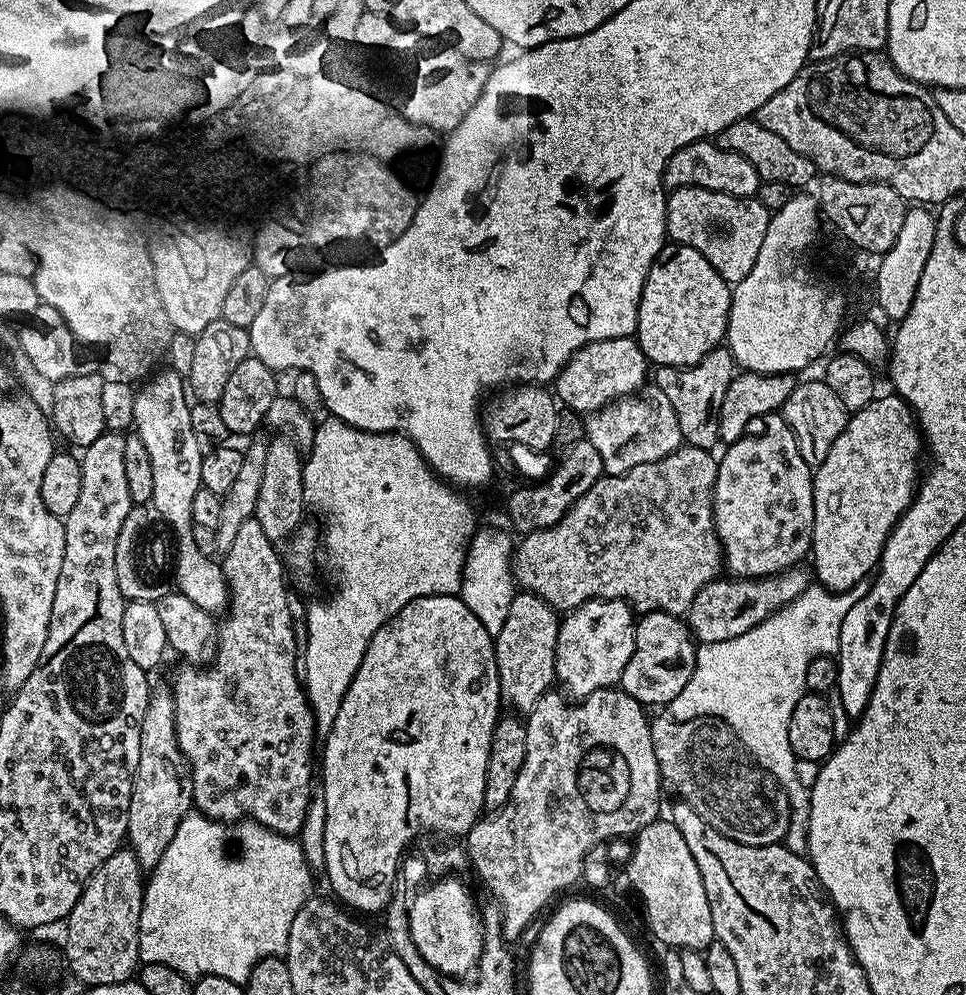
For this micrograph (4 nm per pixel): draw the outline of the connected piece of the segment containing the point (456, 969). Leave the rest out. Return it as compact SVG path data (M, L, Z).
M437 879L429 888L421 887L411 897L408 905L409 936L418 952L424 952L432 964L440 964L448 977L464 978L480 960L484 926L471 890L462 881L452 879Z

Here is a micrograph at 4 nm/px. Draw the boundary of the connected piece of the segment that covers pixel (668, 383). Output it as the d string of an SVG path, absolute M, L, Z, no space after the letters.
M727 346L710 350L706 358L688 368L657 367L655 387L666 394L670 407L674 410L674 418L678 418L680 439L689 448L715 449L720 444L718 434L718 416L722 410L722 397L726 394L726 386L730 386L738 365L732 358L732 351Z

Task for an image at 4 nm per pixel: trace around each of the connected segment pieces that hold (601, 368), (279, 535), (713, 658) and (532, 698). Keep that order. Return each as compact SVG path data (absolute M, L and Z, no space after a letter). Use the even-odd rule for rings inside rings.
M632 336L590 342L576 351L556 375L554 396L564 408L573 408L575 412L598 412L639 393L645 387L644 375L648 368L650 372L650 362L644 357L640 343Z
M277 435L276 440L267 441L266 467L262 473L262 487L258 490L258 506L254 519L262 526L266 538L273 542L284 542L291 537L297 528L301 527L300 520L306 513L304 498L304 460L301 449L297 448L287 436Z
M864 581L846 592L832 592L819 582L809 583L808 588L782 610L766 618L758 626L730 638L726 642L700 644L696 649L694 674L690 682L682 686L678 698L666 706L667 715L673 720L693 720L699 716L711 716L713 720L724 720L732 727L737 741L748 751L763 772L770 773L790 802L790 826L783 838L783 845L794 854L808 855L808 823L810 822L810 789L820 773L820 764L815 760L797 760L794 750L790 750L790 714L798 706L798 698L806 691L806 670L810 662L819 656L835 657L840 650L841 626L846 613L869 590L869 583Z
M517 591L516 597L510 602L510 614L506 614L502 634L495 636L494 643L500 695L517 708L513 708L517 713L531 712L541 696L553 687L556 680L556 639L560 622L557 609L533 592Z

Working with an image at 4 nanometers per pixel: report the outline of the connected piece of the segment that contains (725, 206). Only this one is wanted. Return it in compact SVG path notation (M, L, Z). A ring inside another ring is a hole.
M673 188L667 193L666 230L667 239L677 244L694 246L718 274L730 285L736 285L754 270L754 262L758 262L758 250L762 250L762 238L766 238L766 226L770 211L759 203L756 198L731 196L721 192L711 192L705 188Z

